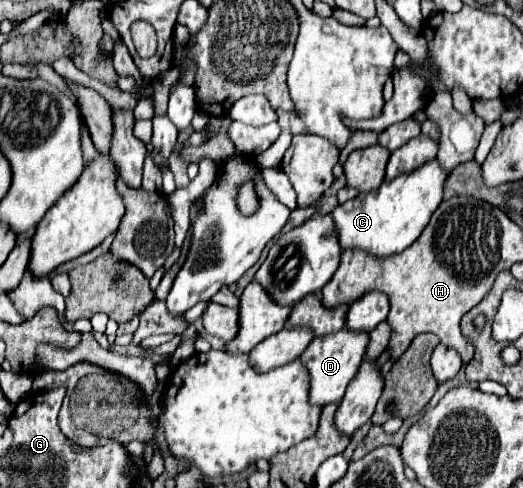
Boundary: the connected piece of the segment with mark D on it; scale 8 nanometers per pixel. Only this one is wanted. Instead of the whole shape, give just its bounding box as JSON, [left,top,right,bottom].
[302,329,370,405]

